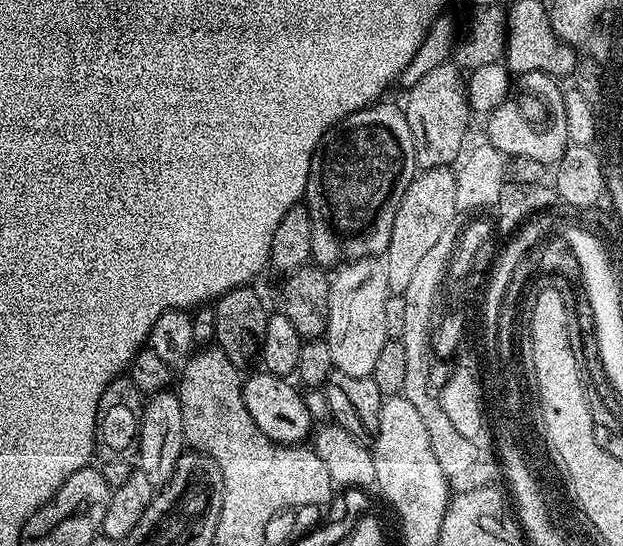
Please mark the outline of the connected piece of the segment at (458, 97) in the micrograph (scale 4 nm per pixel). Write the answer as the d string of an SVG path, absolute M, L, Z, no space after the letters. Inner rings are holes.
M451 61L426 72L418 84L407 87L408 99L402 102L406 124L410 124L410 136L414 136L414 156L421 171L451 167L452 161L464 146L468 134L470 107L466 78L462 70Z

